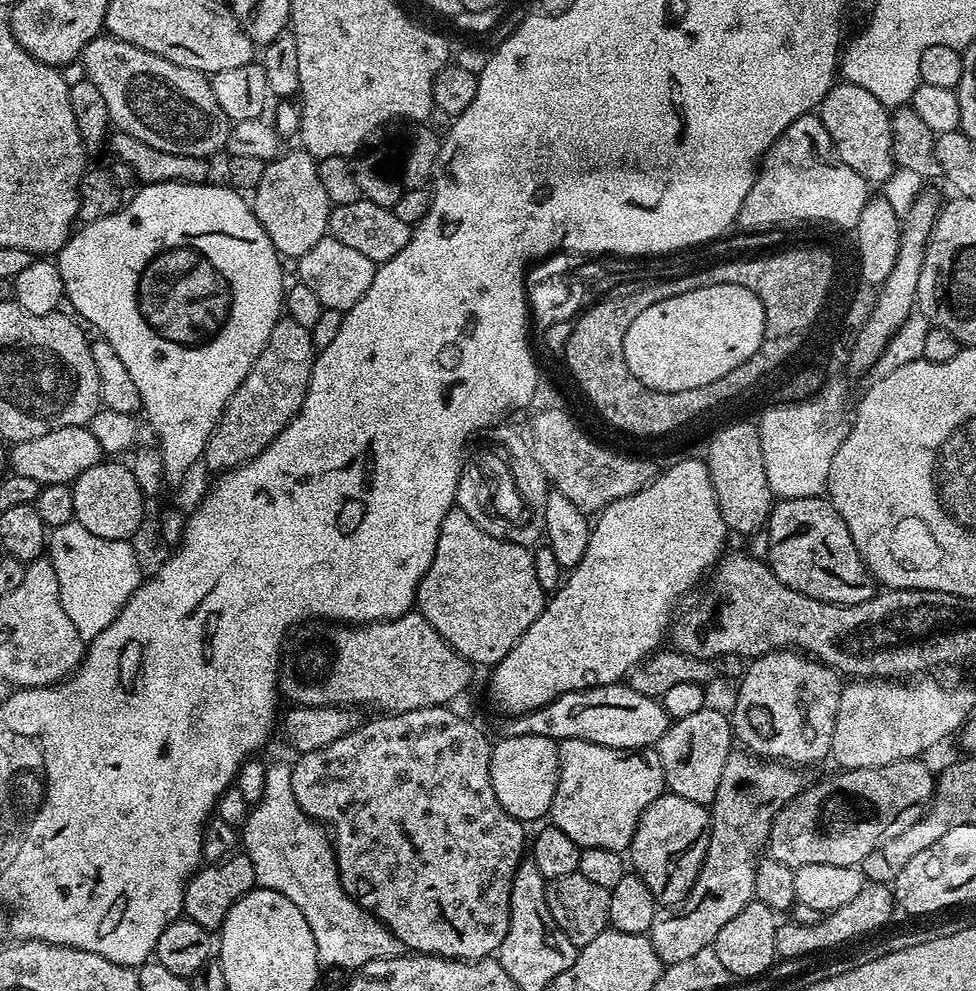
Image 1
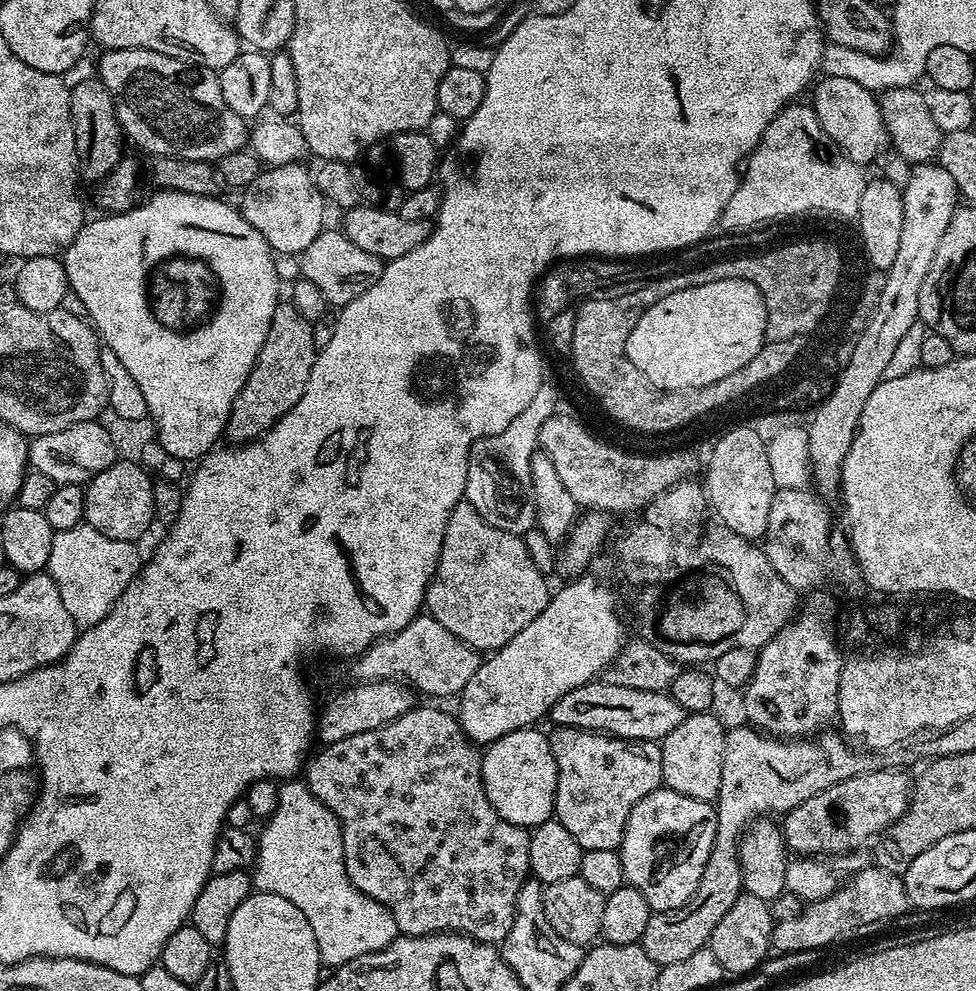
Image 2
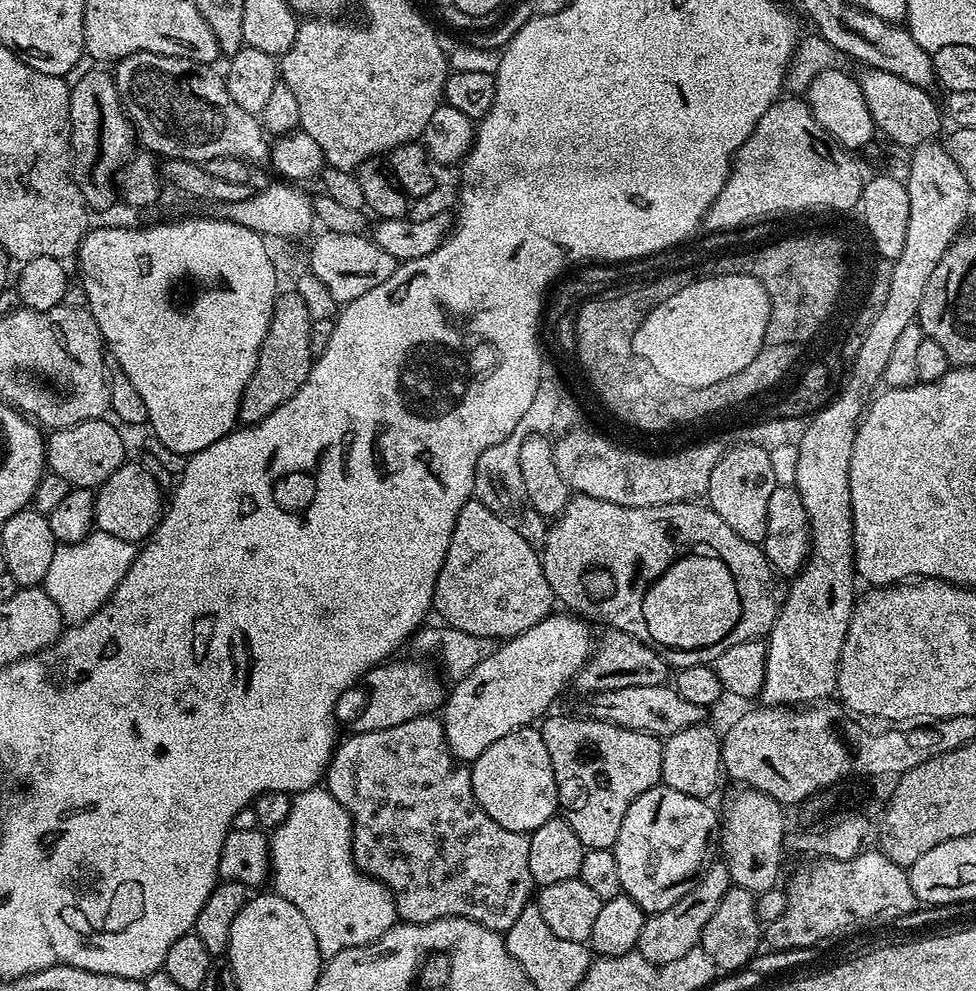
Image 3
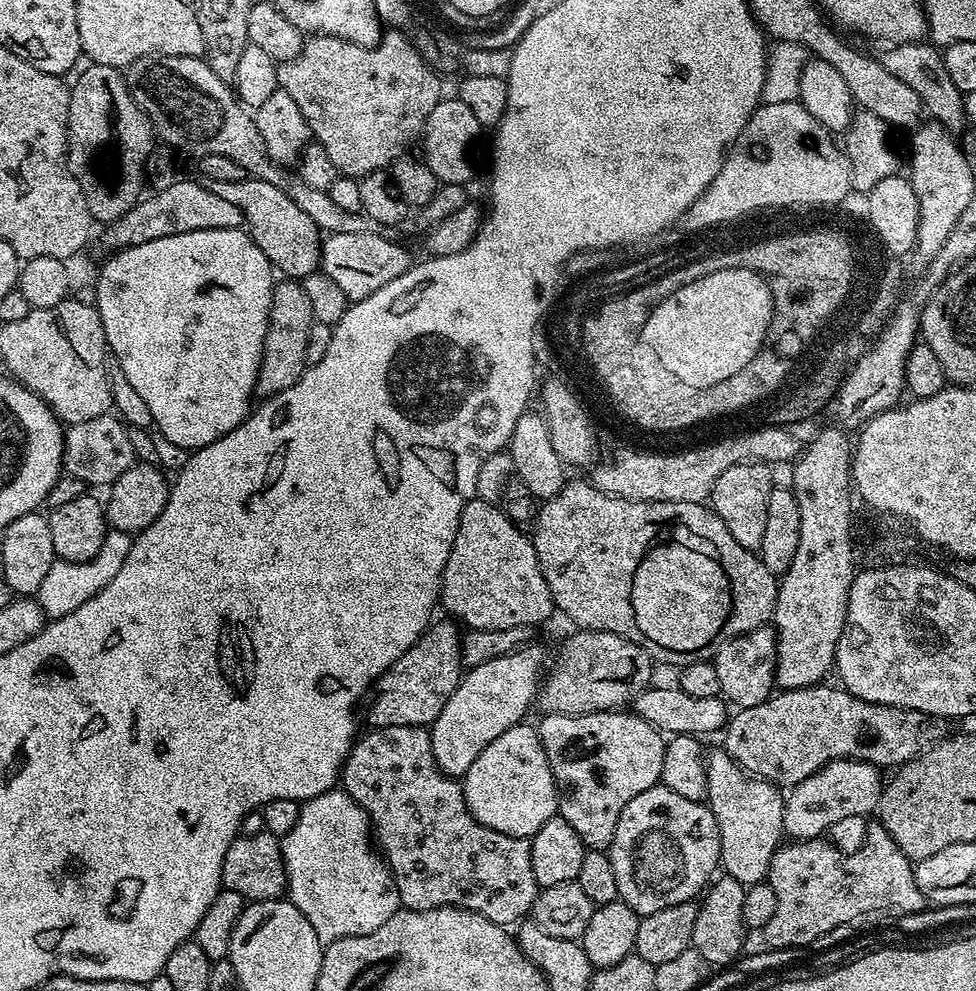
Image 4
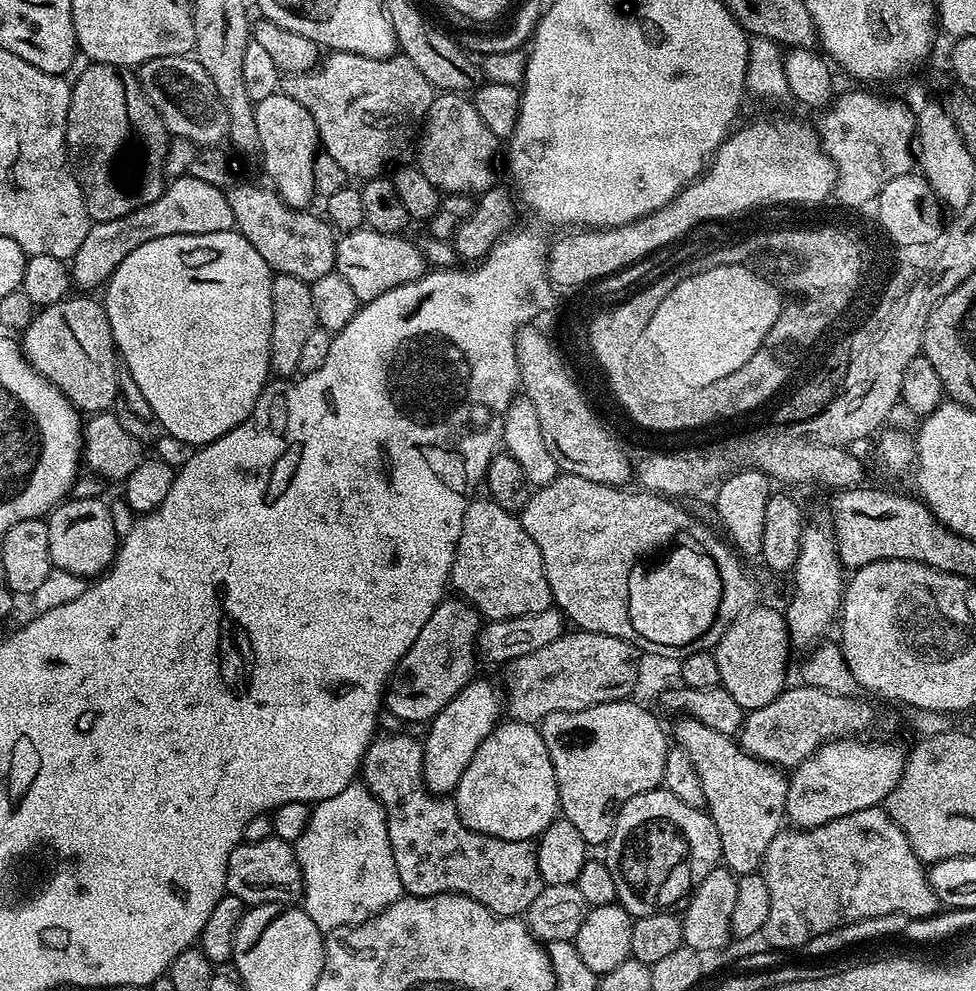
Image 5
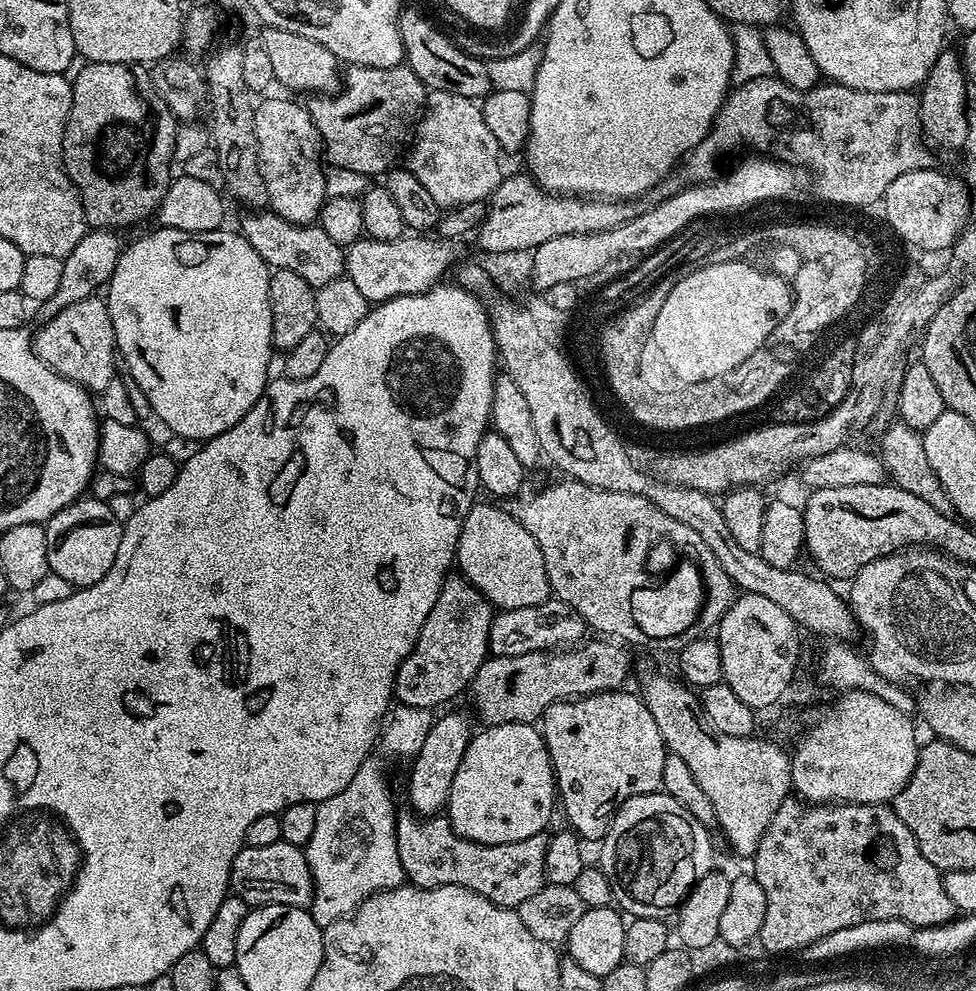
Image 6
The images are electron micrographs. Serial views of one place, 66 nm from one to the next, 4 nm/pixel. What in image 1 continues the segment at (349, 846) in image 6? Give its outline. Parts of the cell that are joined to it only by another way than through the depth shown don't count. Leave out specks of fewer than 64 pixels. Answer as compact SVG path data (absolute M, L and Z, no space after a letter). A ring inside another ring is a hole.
M291 763L268 764L266 794L262 794L260 801L248 813L248 820L242 829L242 848L254 866L257 885L290 898L290 902L294 902L294 906L302 910L302 918L306 918L306 926L310 926L310 934L314 934L316 958L325 969L355 970L371 960L385 960L405 951L404 943L394 938L392 931L379 918L350 899L341 886L336 869L336 854L329 833L317 821L311 820L294 798Z

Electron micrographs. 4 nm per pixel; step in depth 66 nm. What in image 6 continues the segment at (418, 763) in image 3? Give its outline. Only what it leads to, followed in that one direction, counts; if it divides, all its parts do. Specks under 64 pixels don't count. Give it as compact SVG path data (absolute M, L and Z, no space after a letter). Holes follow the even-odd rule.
M405 810L396 818L396 841L407 883L417 888L462 886L482 894L482 898L498 906L519 909L526 898L541 892L546 883L548 836L544 834L522 838L522 842L479 844L459 836L447 815L425 818Z

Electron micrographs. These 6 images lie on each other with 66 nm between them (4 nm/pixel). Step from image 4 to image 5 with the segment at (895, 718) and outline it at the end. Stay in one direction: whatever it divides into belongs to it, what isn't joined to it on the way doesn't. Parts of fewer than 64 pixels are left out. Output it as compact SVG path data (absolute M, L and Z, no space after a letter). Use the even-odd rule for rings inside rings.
M799 686L800 688L785 687L783 692L761 708L753 708L745 715L744 725L738 733L738 743L745 748L754 758L764 760L767 764L774 764L781 770L791 770L798 767L806 758L813 756L823 744L832 740L843 740L845 738L860 738L876 724L876 708L866 701L860 700L859 695L839 696L828 693L824 689Z

